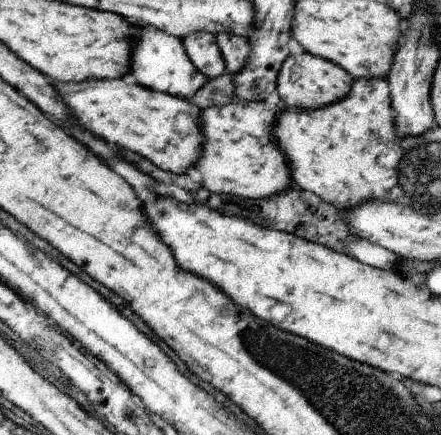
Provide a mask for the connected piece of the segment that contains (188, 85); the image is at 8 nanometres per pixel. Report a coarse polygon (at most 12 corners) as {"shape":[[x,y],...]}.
{"shape":[[137,27],[131,77],[186,100],[210,81],[182,38]]}

